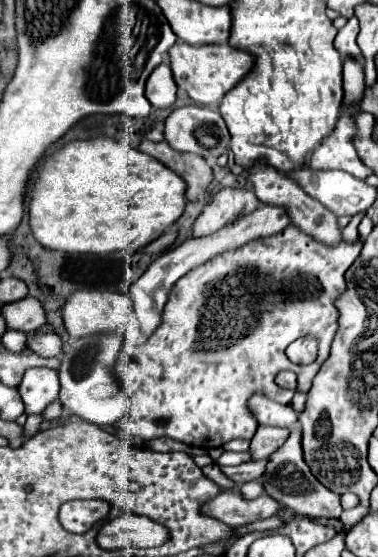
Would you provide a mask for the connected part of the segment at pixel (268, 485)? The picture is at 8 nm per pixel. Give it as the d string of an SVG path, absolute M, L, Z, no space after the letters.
M295 425L291 429L289 439L283 443L281 449L277 449L271 455L271 461L267 465L265 475L261 477L265 493L273 497L275 501L281 501L281 505L293 509L299 515L311 515L311 517L339 517L341 515L341 497L329 489L325 489L309 471L305 459L303 459L303 447L301 447L301 427Z

